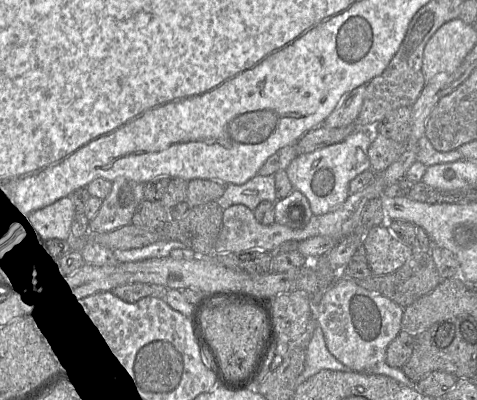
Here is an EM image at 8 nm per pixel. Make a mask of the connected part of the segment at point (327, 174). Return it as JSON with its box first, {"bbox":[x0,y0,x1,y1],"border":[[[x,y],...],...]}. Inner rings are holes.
{"bbox":[286,128,372,215],"border":[[[360,128],[344,141],[312,152],[300,154],[293,159],[286,172],[294,189],[308,199],[314,215],[326,214],[335,210],[351,194],[349,183],[357,175],[371,168],[368,148],[372,142],[372,130]]]}

